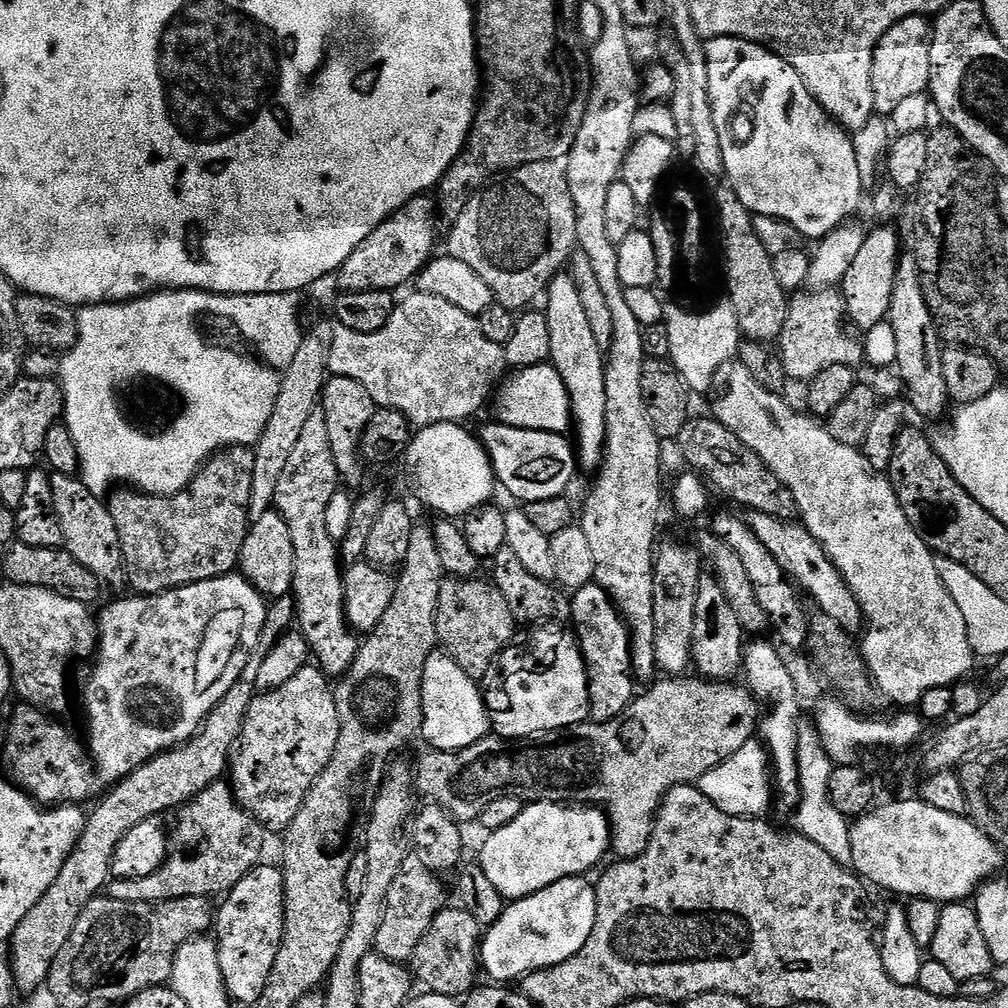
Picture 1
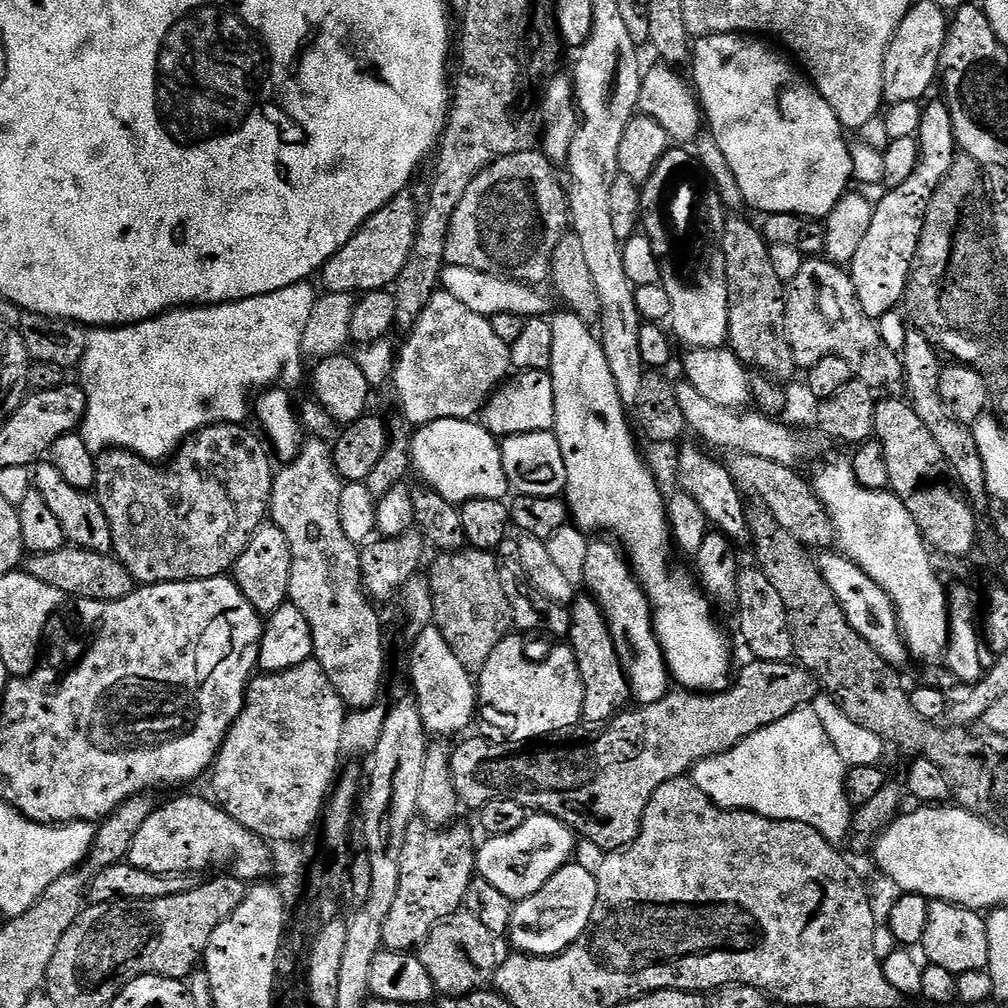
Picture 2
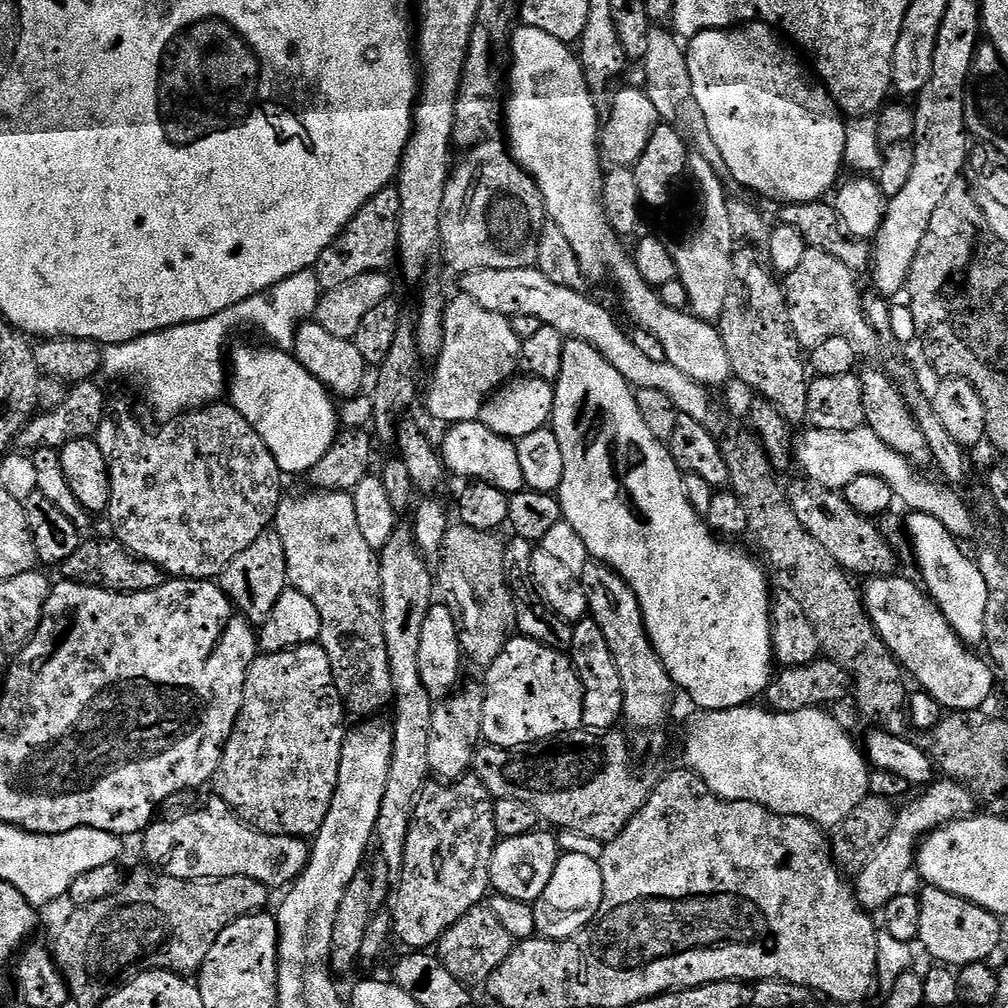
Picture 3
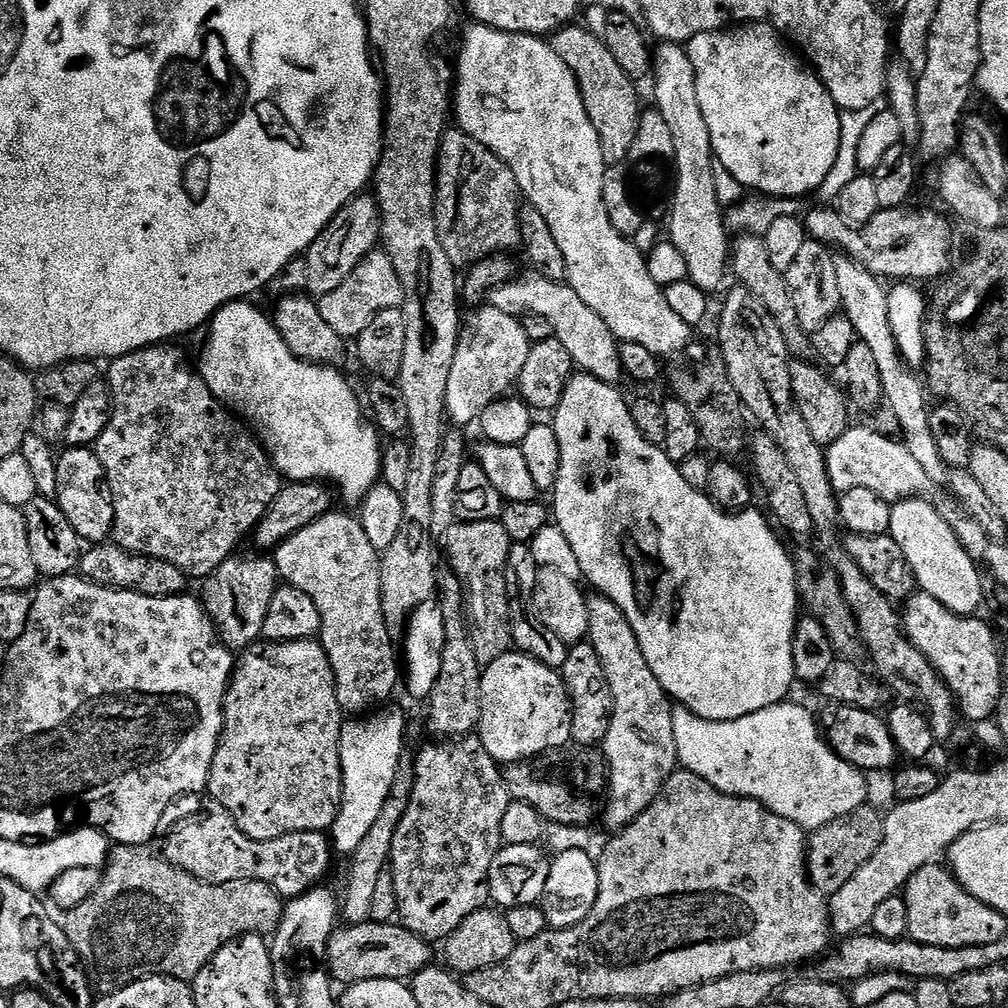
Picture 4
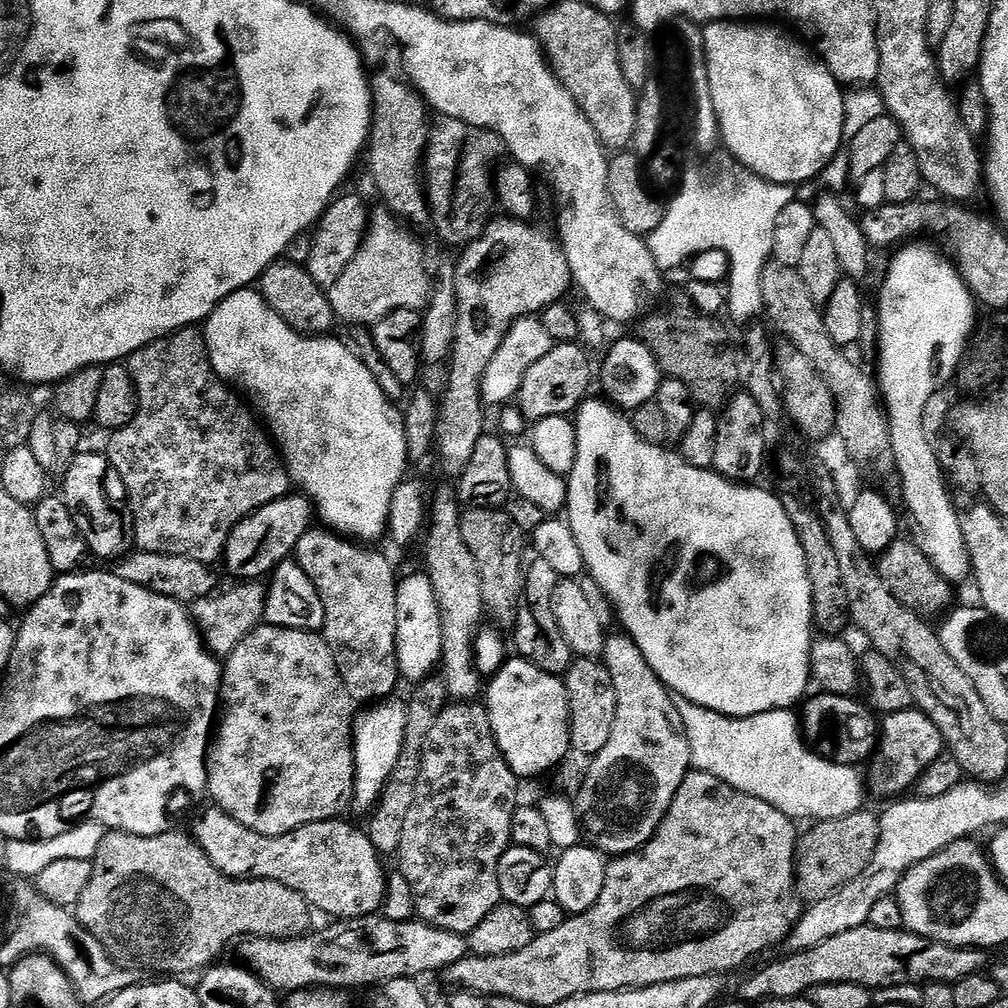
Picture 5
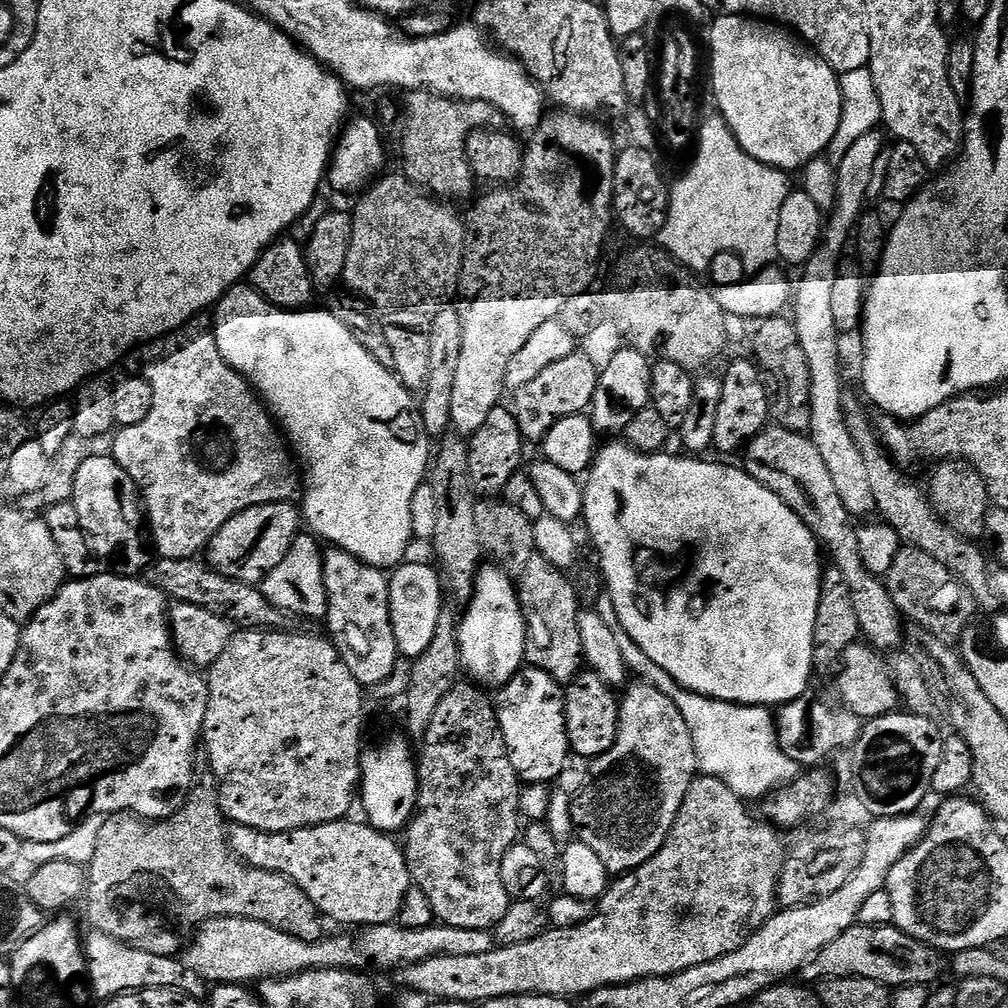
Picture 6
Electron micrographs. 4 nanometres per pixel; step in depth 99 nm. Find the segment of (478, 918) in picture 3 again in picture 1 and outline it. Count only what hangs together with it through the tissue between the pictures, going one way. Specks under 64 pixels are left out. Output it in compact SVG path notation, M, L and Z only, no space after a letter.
M446 906L436 915L434 922L430 922L422 942L418 942L418 950L414 950L410 968L427 991L460 998L471 992L477 983L482 926L463 907L455 907Z

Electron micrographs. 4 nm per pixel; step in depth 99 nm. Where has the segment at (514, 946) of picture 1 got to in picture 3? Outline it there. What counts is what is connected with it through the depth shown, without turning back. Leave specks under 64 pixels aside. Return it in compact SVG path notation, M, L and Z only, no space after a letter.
M568 852L559 857L556 862L556 869L546 882L546 890L532 904L532 913L536 923L536 931L545 940L565 940L567 936L572 936L576 932L586 927L592 920L595 920L598 910L602 906L602 870L600 861L595 855L587 856L584 852Z

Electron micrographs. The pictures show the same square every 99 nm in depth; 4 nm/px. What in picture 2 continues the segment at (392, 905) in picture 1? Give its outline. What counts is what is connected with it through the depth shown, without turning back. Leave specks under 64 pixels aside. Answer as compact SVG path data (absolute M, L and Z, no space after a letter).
M416 818L405 836L404 849L398 855L398 894L386 926L382 926L384 948L389 952L412 952L448 916L465 907L468 891L476 871L477 845L472 836L457 826L433 826L423 818Z

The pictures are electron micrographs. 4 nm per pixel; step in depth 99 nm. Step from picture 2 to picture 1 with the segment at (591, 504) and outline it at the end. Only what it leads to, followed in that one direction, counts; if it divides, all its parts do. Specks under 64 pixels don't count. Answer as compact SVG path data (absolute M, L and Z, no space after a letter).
M561 274L549 282L546 289L548 296L548 308L543 309L544 317L548 319L550 328L550 350L552 351L551 365L562 374L562 382L568 391L568 397L572 400L572 419L574 432L576 428L576 440L574 436L574 448L578 453L578 464L581 469L599 469L600 461L604 459L604 439L606 438L606 382L604 381L605 357L602 355L593 333L590 331L589 319L582 310L582 303L578 296L578 289L571 275Z

